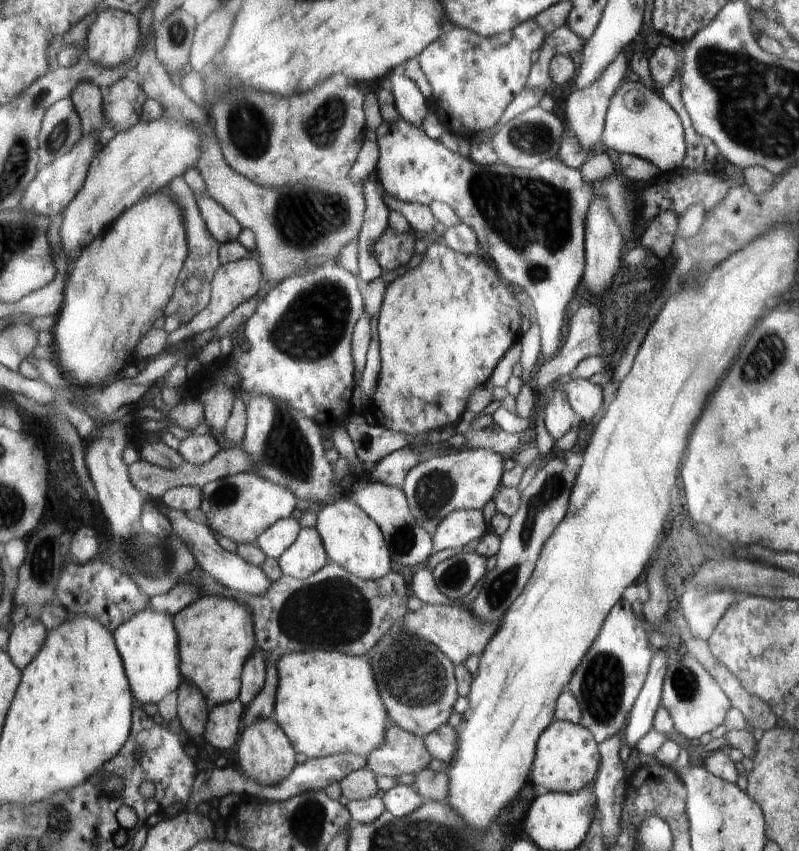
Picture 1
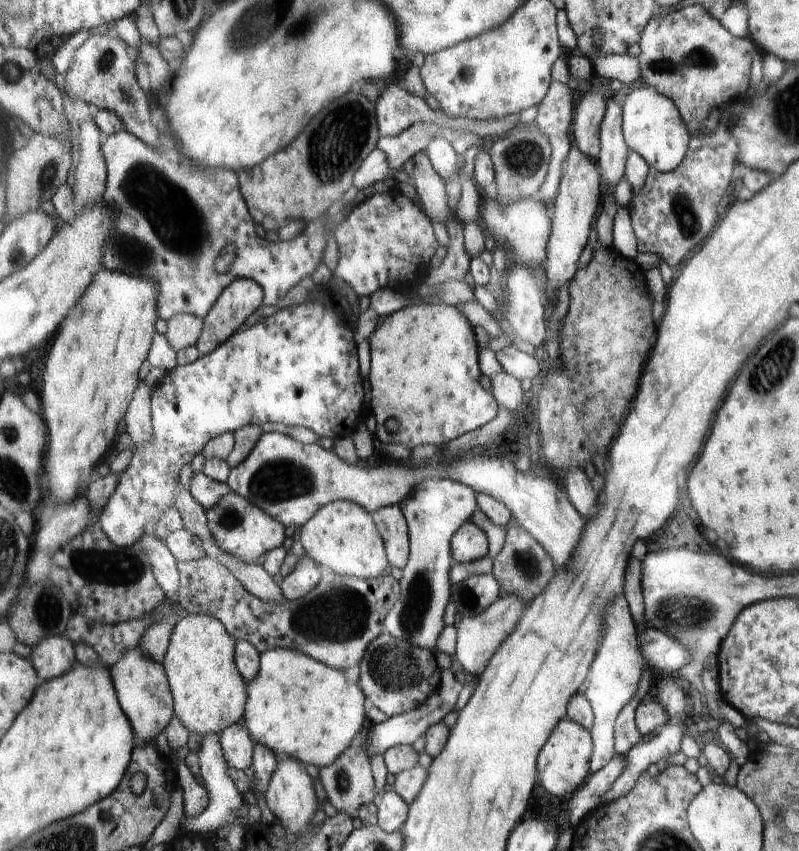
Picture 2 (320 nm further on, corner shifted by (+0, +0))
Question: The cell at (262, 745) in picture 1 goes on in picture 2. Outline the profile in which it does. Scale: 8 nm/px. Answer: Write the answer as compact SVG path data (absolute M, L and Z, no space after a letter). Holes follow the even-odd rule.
M282 757L278 760L277 770L273 773L273 779L270 780L269 788L266 788L264 797L266 798L268 808L272 814L274 814L278 823L282 828L286 828L290 834L292 834L292 832L296 832L296 834L306 834L306 832L310 830L308 826L312 828L310 822L312 822L312 818L314 818L316 810L318 810L318 798L316 798L316 794L314 794L312 778L306 774L306 770L304 770L298 762L294 762L294 758Z

